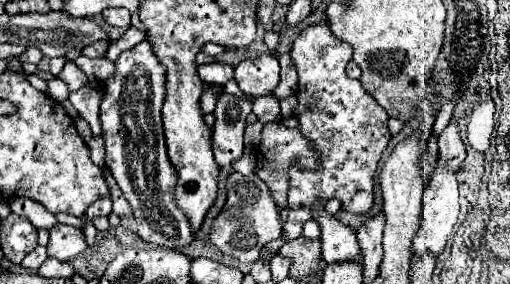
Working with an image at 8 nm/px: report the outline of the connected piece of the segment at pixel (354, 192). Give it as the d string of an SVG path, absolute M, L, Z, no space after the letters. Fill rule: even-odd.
M315 23L303 29L289 45L289 55L299 73L299 105L295 109L299 117L301 133L319 151L321 171L289 171L289 217L283 225L285 235L279 241L271 241L262 248L259 259L270 264L283 243L297 239L301 227L311 219L309 207L317 199L337 197L341 207L353 213L369 211L373 203L373 183L377 163L389 145L391 133L387 129L387 111L363 89L363 85L345 75L345 67L351 61L353 49L333 37L327 23Z

